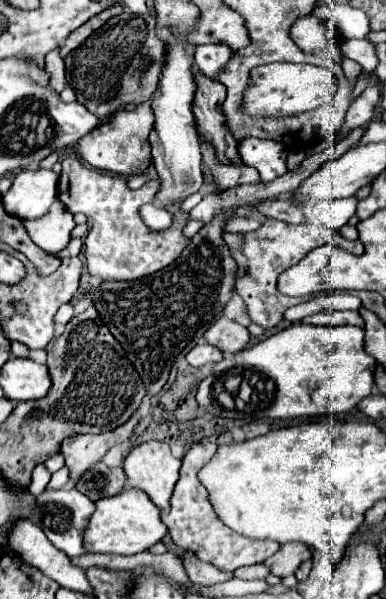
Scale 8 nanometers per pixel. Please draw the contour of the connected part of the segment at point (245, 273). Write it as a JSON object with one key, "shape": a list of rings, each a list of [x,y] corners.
{"shape":[[[266,218],[266,222],[262,224],[262,228],[258,228],[256,232],[244,234],[244,246],[240,252],[234,252],[232,256],[238,262],[238,272],[236,272],[236,292],[244,298],[246,306],[248,306],[248,316],[252,322],[260,324],[262,328],[272,328],[282,320],[284,310],[288,310],[290,306],[302,304],[306,300],[310,300],[312,296],[304,296],[304,298],[290,298],[278,292],[276,288],[276,280],[278,274],[284,272],[286,268],[294,266],[296,262],[300,262],[312,248],[322,246],[322,244],[334,244],[340,246],[348,252],[364,252],[364,246],[360,240],[346,240],[342,238],[340,232],[332,232],[328,228],[316,228],[312,224],[286,224],[274,218]]]}

